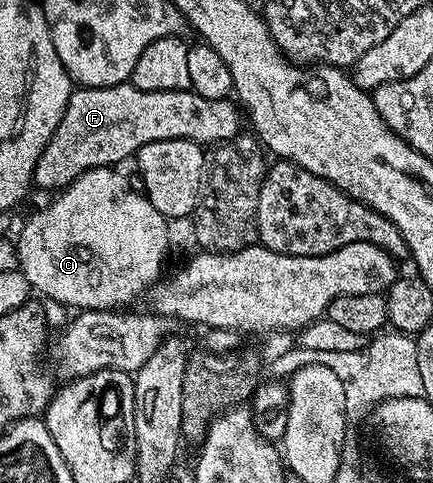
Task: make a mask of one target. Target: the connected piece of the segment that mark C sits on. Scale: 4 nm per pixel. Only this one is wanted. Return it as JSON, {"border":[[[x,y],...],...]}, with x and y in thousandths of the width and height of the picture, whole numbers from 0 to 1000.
{"border":[[[263,346],[217,348],[203,356],[189,356],[166,381],[134,400],[136,406],[120,422],[102,427],[92,439],[81,439],[53,464],[53,474],[39,487],[39,511],[44,518],[44,561],[69,584],[83,607],[111,613],[136,629],[166,629],[173,642],[275,642],[300,621],[312,619],[326,605],[337,607],[379,569],[376,545],[386,538],[386,470],[388,458],[346,422],[326,398],[298,385],[293,364],[275,358]]]}

